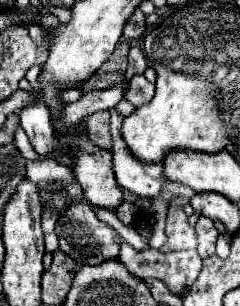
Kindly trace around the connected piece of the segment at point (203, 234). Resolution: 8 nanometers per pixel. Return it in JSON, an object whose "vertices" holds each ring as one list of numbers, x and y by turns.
{"vertices":[[200,217,198,223,194,225,196,229,196,235,198,235,198,255,202,259,206,257,212,257,214,255,214,245,216,245,216,239,218,239,218,231,214,227,214,221,210,221,208,217]]}

